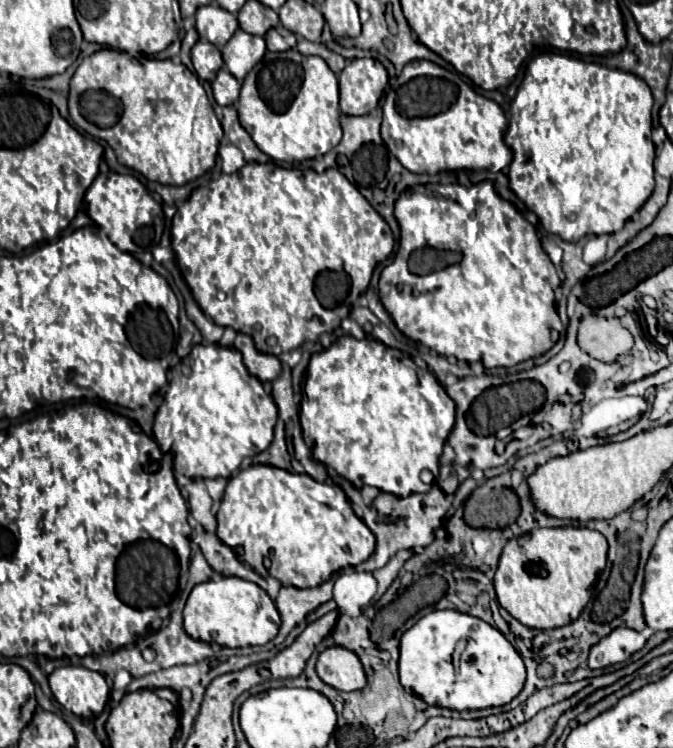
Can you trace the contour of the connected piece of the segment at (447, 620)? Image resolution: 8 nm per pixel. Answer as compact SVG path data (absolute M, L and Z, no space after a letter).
M433 610L401 638L399 676L409 694L449 710L481 710L509 704L525 684L525 664L513 644L491 624L457 612Z

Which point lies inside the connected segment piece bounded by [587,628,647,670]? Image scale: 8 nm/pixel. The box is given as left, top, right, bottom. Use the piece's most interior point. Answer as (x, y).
(618, 646)

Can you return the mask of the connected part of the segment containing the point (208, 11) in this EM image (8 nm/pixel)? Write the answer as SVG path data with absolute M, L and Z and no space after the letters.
M209 4L209 6L201 6L195 14L197 18L197 32L199 38L205 42L215 44L217 48L223 48L223 44L227 44L227 40L233 36L233 32L239 28L237 24L237 16L223 10L217 4Z

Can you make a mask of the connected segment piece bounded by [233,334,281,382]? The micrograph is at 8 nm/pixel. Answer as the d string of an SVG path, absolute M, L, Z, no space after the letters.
M237 334L233 346L243 354L243 360L245 360L245 366L247 366L249 374L259 378L261 382L271 382L281 374L279 358L271 356L271 354L257 352L257 348L255 348L255 344L249 336Z

